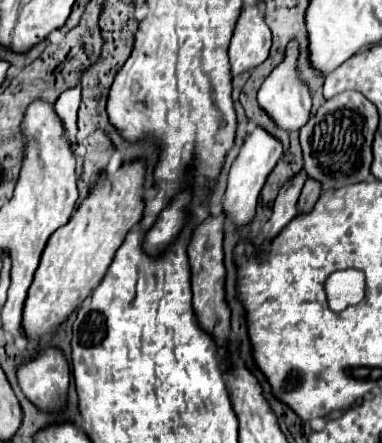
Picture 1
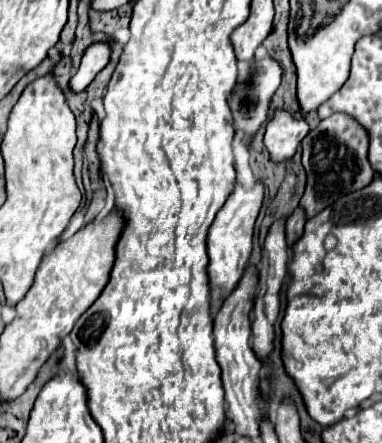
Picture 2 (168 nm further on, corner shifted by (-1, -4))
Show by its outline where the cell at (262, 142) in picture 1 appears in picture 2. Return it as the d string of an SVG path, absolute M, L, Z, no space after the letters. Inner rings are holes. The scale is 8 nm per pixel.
M257 182L251 190L243 190L239 184L235 186L233 194L225 202L223 210L219 210L215 222L211 224L209 236L207 236L207 274L209 274L209 286L211 286L211 300L213 300L213 314L221 306L221 302L235 290L237 282L243 276L243 270L251 256L251 238L253 238L253 224L257 220L261 202L263 202L263 182Z

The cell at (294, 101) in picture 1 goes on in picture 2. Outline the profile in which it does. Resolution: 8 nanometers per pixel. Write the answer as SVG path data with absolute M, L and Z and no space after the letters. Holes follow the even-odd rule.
M277 110L275 116L267 122L265 148L275 164L287 162L295 156L297 146L307 136L309 126L303 118L295 120L287 110Z

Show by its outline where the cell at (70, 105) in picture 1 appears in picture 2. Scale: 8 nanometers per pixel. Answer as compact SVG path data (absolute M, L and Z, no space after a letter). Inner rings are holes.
M111 42L91 44L81 58L81 66L77 74L71 78L71 88L75 92L85 90L91 84L91 80L97 76L97 72L101 72L107 66L109 56L111 56Z

